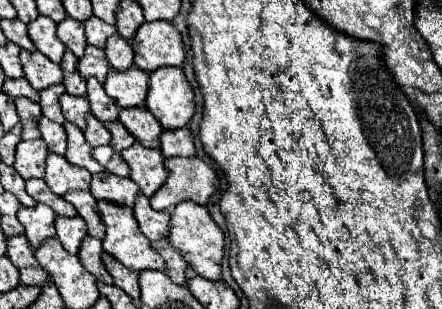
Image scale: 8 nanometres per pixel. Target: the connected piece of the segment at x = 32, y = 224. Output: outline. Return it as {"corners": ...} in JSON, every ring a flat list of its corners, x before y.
{"corners":[[34,205,34,207,20,207,18,219,26,229,26,237,32,249,38,249,46,239,54,237,54,219,56,213,48,205]]}

